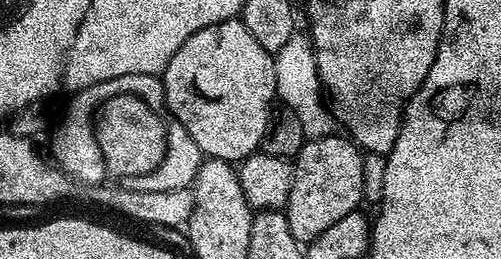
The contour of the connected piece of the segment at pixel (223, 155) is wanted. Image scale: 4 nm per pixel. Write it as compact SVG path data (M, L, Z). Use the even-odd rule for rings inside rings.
M240 19L202 27L202 31L190 35L190 39L178 47L162 74L164 104L167 112L172 113L182 127L186 127L190 139L198 143L205 158L239 163L260 149L260 141L270 124L272 101L277 100L275 61L275 56L268 53L266 47L250 35L250 31L246 31Z

